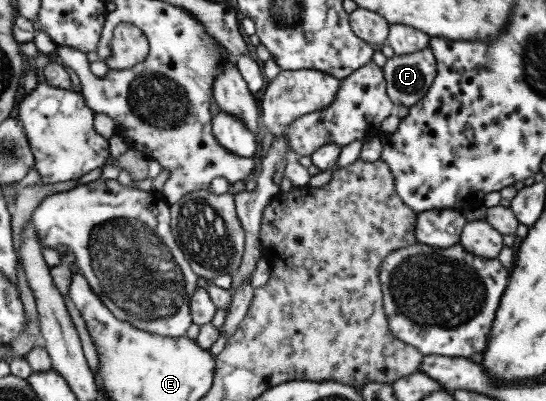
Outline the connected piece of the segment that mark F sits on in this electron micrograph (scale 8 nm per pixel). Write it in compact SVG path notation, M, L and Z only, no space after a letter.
M427 48L386 59L382 69L386 95L394 103L409 107L421 100L436 74L436 61Z

